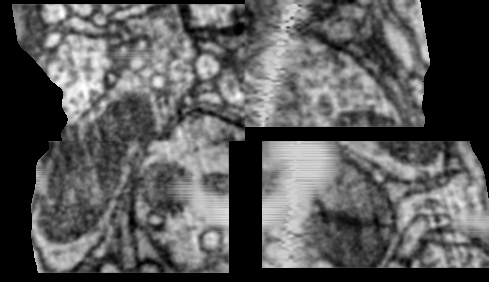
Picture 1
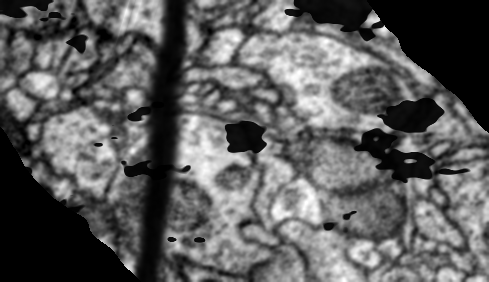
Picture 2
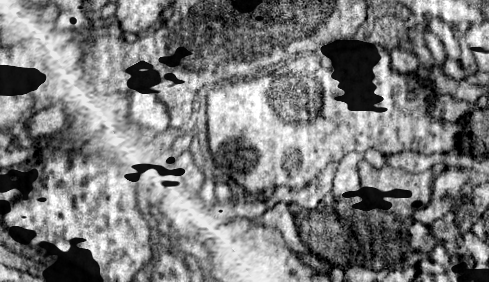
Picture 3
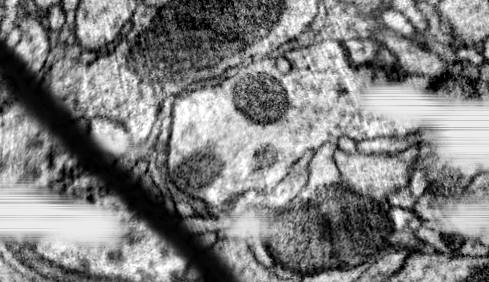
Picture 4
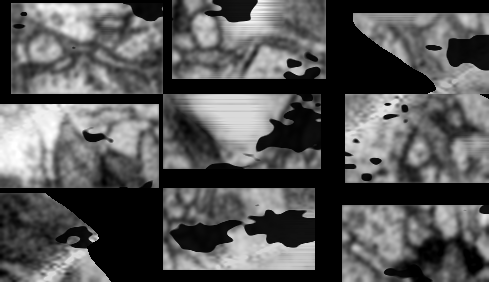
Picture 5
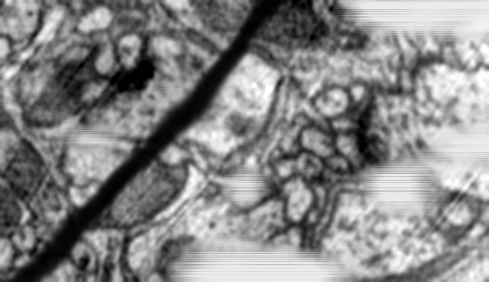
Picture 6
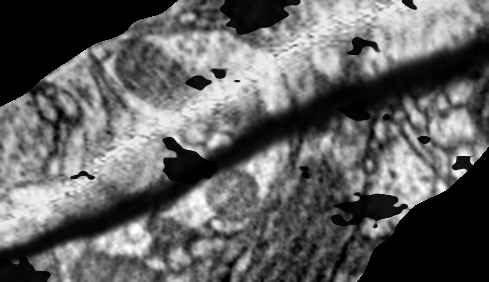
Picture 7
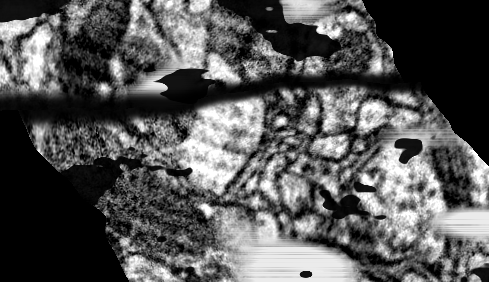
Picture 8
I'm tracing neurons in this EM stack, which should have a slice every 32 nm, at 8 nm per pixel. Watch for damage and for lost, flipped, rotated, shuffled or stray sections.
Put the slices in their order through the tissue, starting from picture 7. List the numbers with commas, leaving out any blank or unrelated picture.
7, 1, 2, 8, 6, 5, 4, 3

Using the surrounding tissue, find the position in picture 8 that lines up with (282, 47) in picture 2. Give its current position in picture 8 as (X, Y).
(351, 103)

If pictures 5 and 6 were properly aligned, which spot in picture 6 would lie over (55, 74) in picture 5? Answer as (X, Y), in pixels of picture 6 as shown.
(434, 225)

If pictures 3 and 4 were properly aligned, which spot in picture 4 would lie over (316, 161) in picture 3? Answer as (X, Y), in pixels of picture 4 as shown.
(291, 156)

